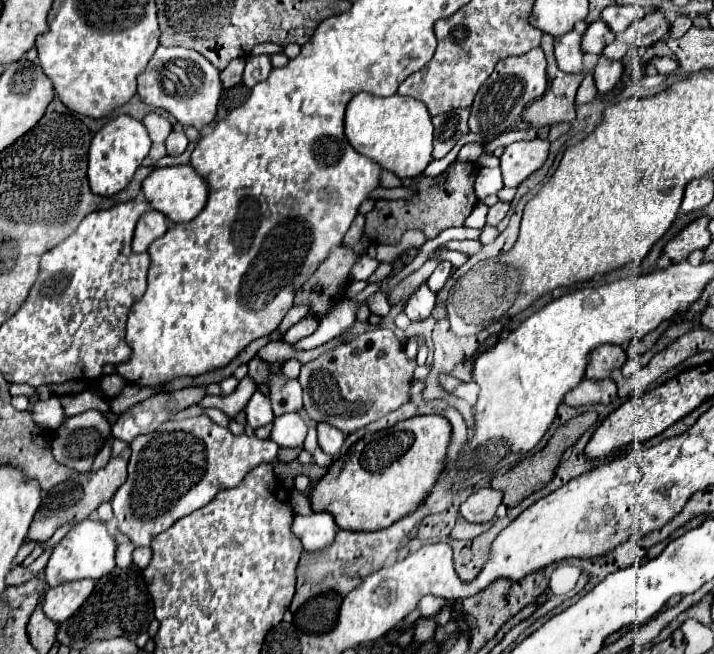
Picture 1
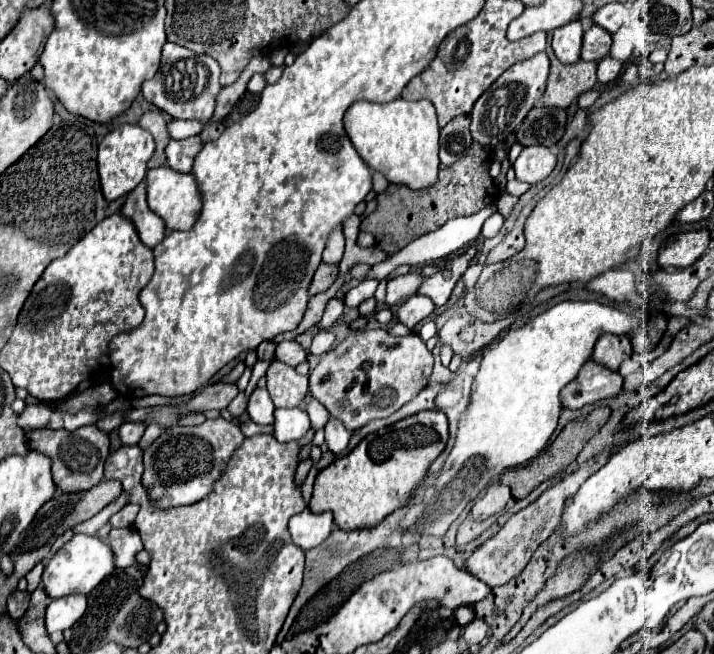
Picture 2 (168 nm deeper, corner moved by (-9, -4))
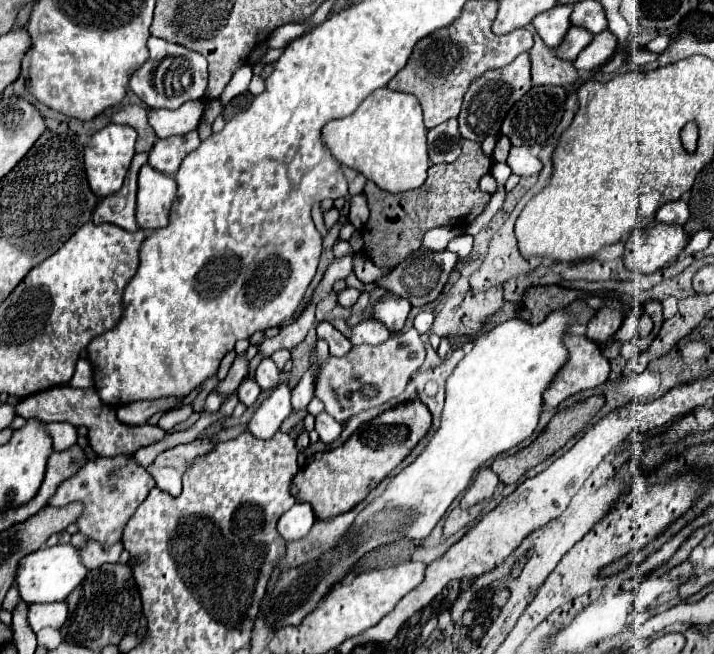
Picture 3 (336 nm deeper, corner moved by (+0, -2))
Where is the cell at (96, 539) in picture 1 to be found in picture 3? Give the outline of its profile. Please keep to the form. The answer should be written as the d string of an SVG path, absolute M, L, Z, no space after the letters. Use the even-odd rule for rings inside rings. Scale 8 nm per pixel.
M56 545L56 547L44 547L36 553L26 555L16 569L14 585L20 593L20 599L28 605L32 603L52 603L52 601L64 601L86 577L86 567L80 561L78 549L72 545Z

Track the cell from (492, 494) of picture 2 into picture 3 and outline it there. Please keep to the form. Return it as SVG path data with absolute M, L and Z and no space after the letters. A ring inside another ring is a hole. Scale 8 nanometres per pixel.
M482 467L482 469L476 473L474 481L470 483L470 487L464 491L464 495L462 495L462 499L460 499L460 507L462 507L462 509L468 509L468 507L472 507L472 505L476 505L476 503L480 503L480 501L492 497L496 485L498 485L496 473L494 473L490 467Z

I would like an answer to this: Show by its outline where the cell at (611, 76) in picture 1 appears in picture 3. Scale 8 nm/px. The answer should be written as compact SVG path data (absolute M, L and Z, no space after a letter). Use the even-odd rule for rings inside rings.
M604 29L604 33L594 35L592 43L580 51L576 61L572 63L576 69L586 69L586 71L596 71L600 69L616 51L616 37L610 29Z

